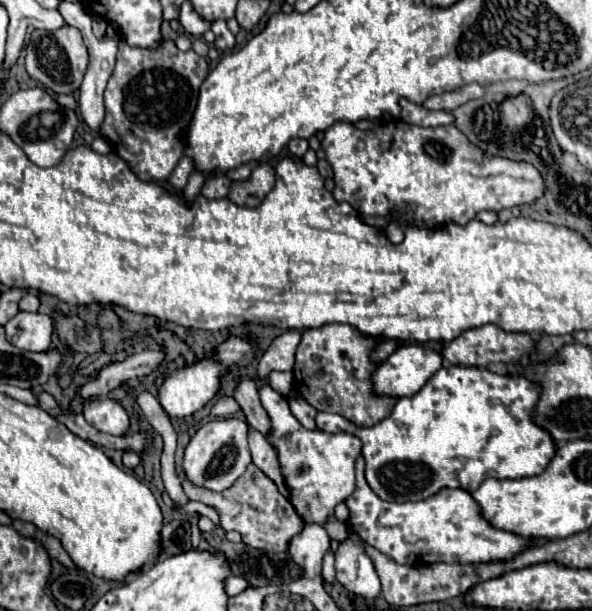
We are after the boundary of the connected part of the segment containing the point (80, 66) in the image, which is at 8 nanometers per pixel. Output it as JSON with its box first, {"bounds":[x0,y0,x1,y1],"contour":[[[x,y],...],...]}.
{"bounds":[25,27,89,95],"contour":[[[63,27],[59,31],[31,31],[25,45],[25,69],[27,75],[37,81],[45,91],[53,95],[77,95],[83,75],[89,65],[89,53],[75,27]]]}

